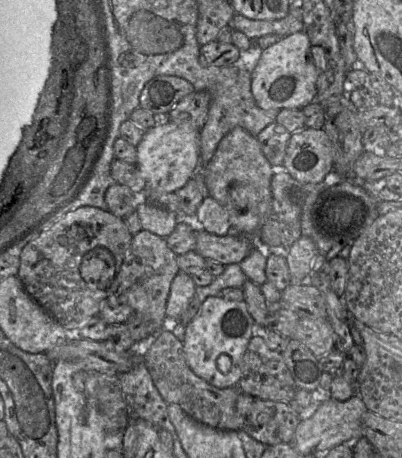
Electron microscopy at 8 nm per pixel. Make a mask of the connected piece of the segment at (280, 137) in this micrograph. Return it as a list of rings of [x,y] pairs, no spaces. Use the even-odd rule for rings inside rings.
[[[273,122],[257,136],[263,154],[274,169],[283,167],[285,151],[291,133],[282,125]]]

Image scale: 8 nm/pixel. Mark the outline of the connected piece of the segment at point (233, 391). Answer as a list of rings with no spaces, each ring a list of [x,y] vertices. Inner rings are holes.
[[[162,331],[148,348],[138,350],[154,385],[167,404],[178,404],[197,422],[219,430],[238,430],[237,387],[218,388],[198,377],[189,367],[184,345],[171,331]]]

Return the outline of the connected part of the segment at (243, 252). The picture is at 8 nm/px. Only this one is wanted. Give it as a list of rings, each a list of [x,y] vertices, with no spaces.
[[[204,229],[196,232],[196,251],[205,259],[212,259],[227,266],[239,264],[253,250],[250,238],[245,235],[217,236]]]

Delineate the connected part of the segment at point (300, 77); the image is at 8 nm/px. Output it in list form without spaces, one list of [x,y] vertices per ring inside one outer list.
[[[302,30],[279,39],[262,51],[251,72],[251,91],[256,104],[262,109],[302,109],[316,98],[316,80],[309,37]]]

